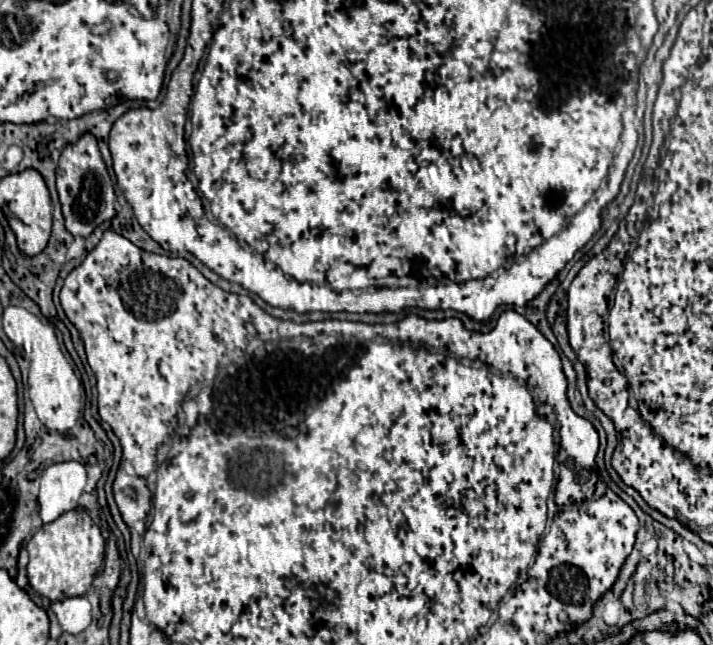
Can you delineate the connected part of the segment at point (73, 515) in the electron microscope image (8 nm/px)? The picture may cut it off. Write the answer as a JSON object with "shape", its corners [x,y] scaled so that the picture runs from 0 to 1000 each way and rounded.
{"shape":[[[98,791],[81,806],[53,819],[36,853],[42,862],[36,881],[42,909],[50,915],[50,921],[67,927],[76,936],[101,924],[118,924],[126,915],[146,868],[146,834],[140,819],[121,794]]]}

